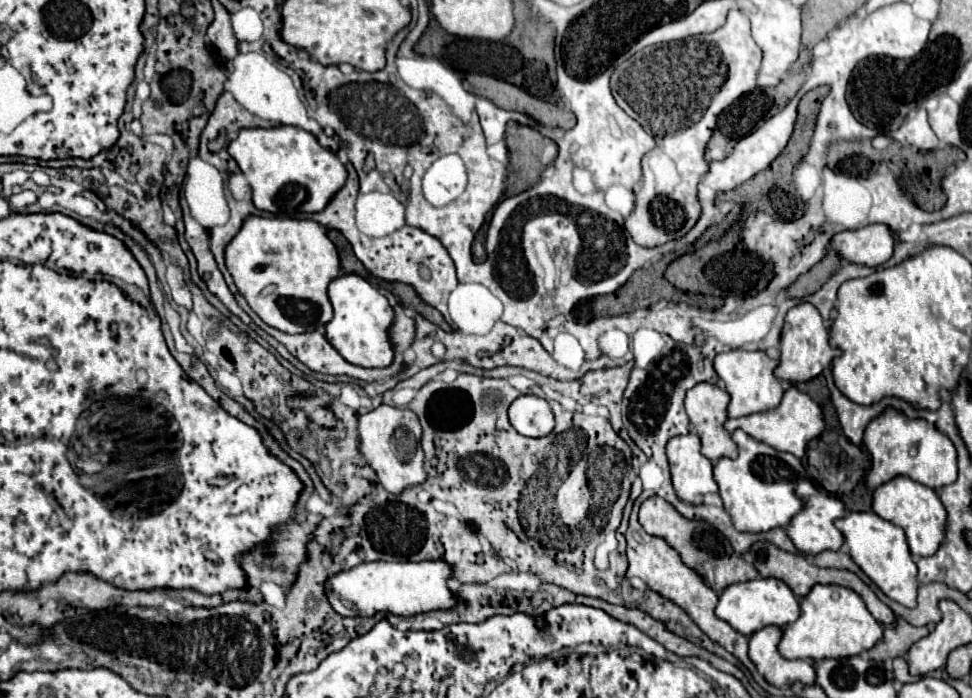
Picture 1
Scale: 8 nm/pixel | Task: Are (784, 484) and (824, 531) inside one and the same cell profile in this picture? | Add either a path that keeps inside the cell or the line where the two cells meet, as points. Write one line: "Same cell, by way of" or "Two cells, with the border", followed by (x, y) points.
Two cells, with the border (785, 528), (790, 519), (802, 510), (803, 503), (798, 495), (796, 495), (795, 488), (806, 476)

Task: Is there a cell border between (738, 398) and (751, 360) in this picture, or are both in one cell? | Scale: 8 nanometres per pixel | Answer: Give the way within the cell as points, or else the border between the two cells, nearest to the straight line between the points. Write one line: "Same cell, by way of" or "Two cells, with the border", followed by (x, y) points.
Same cell, by way of (745, 379)

